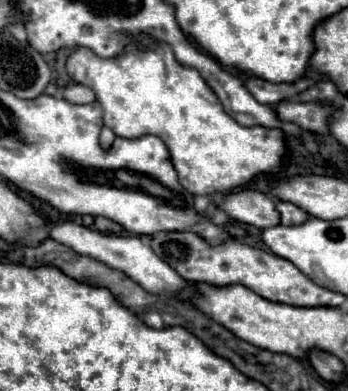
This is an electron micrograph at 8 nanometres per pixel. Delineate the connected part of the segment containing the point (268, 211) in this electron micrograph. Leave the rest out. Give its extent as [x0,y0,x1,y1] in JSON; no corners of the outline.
[218,190,280,230]

